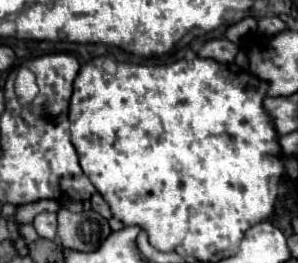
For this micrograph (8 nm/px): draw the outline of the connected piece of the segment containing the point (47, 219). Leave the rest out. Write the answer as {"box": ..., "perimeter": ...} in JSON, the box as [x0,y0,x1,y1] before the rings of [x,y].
{"box":[32,211,58,239],"perimeter":[[[44,211],[44,213],[36,215],[36,219],[32,221],[32,225],[34,225],[34,229],[36,229],[36,233],[40,237],[44,237],[44,239],[54,239],[56,237],[56,225],[58,225],[56,213]]]}

